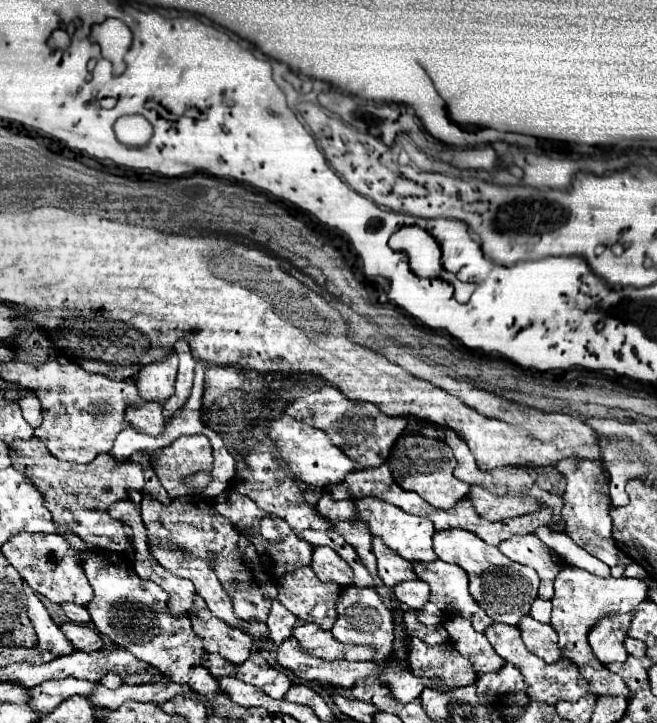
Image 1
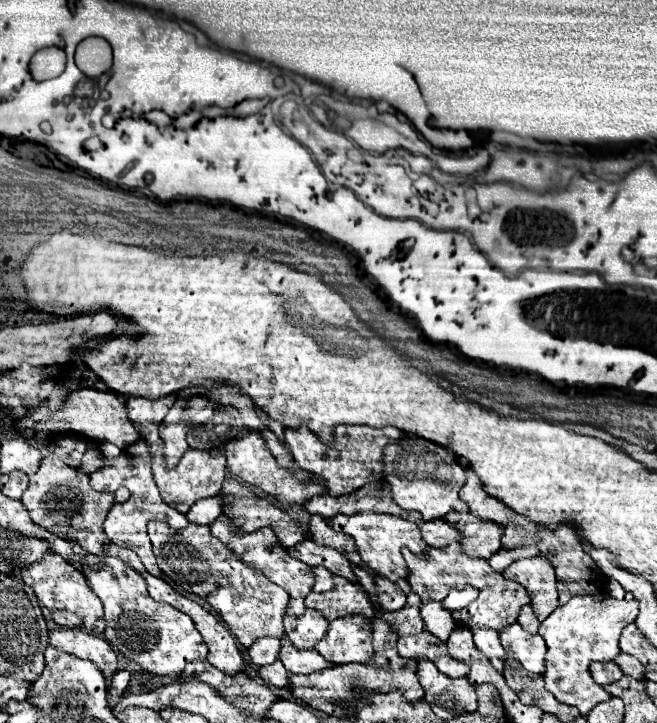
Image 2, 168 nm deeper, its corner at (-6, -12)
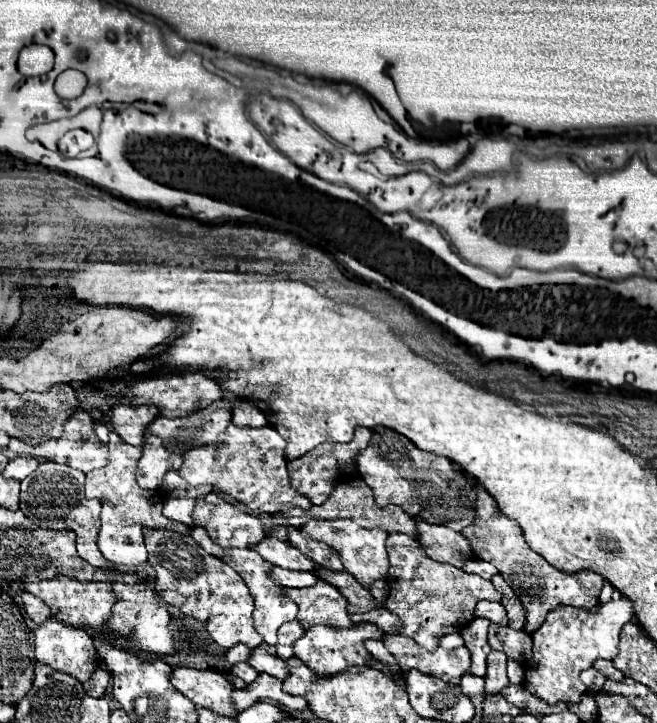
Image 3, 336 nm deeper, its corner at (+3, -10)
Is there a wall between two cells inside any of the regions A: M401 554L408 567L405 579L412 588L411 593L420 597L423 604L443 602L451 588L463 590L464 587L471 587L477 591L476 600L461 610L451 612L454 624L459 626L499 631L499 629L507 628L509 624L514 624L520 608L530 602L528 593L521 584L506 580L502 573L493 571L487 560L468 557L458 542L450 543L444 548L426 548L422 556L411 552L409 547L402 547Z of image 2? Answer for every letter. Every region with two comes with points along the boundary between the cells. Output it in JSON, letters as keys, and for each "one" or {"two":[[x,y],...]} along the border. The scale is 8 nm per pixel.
{"A":"one"}

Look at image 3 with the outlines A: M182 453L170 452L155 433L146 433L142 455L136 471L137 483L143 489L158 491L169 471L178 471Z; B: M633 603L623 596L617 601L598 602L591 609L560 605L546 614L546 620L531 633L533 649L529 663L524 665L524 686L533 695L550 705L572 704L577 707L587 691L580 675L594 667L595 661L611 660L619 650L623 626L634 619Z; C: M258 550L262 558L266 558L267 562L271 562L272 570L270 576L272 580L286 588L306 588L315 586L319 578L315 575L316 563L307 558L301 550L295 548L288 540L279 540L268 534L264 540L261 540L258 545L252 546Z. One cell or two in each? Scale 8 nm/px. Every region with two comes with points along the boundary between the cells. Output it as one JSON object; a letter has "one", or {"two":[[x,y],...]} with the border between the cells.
{"A":"one","B":"one","C":{"two":[[272,565],[293,569],[313,571]]}}

